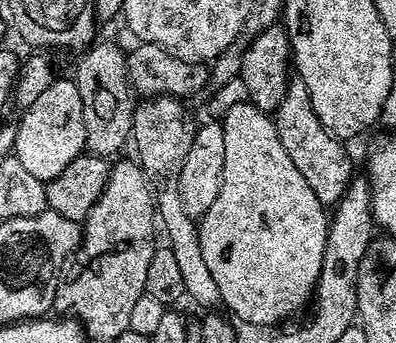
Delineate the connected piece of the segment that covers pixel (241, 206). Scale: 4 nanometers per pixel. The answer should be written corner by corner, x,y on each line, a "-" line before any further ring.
241,101
232,103
227,108
226,115
221,115
220,118
224,132
224,172
222,173
220,192
216,196
212,208
208,208
208,212
202,215
200,219
198,228
200,252
204,252
204,261
208,263
208,272
212,272
212,280
216,280
216,288
220,288
222,306
225,309
230,309
231,312
229,311
229,313
239,323
242,321
251,322
254,326
270,326
273,322
282,322
285,318
292,317
306,301
308,303
311,301
320,276
321,261
324,260
328,214
322,202
316,200
316,192
312,192
312,188
308,188
308,180
304,180
304,176
300,176
296,164
292,164
292,156
288,156
288,152
284,152
284,144
280,144
280,136
276,132
273,117
267,111
253,106
250,101

